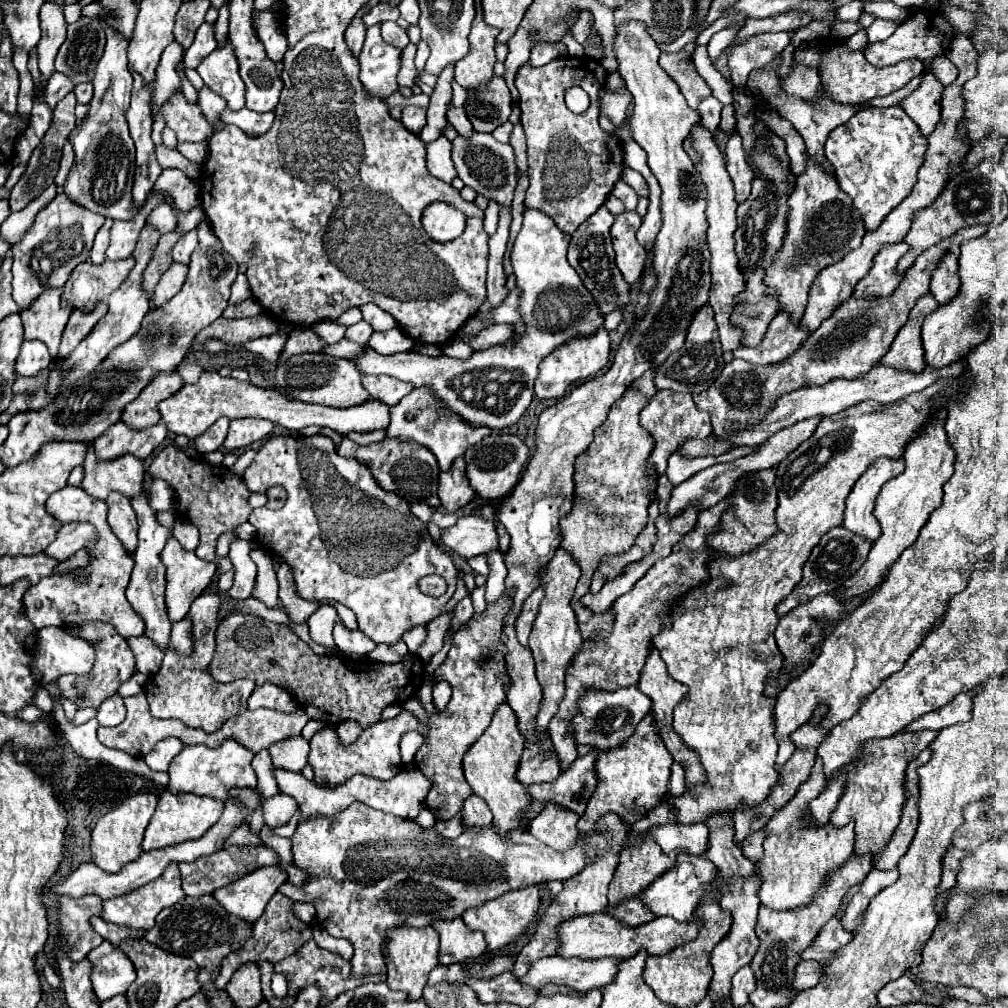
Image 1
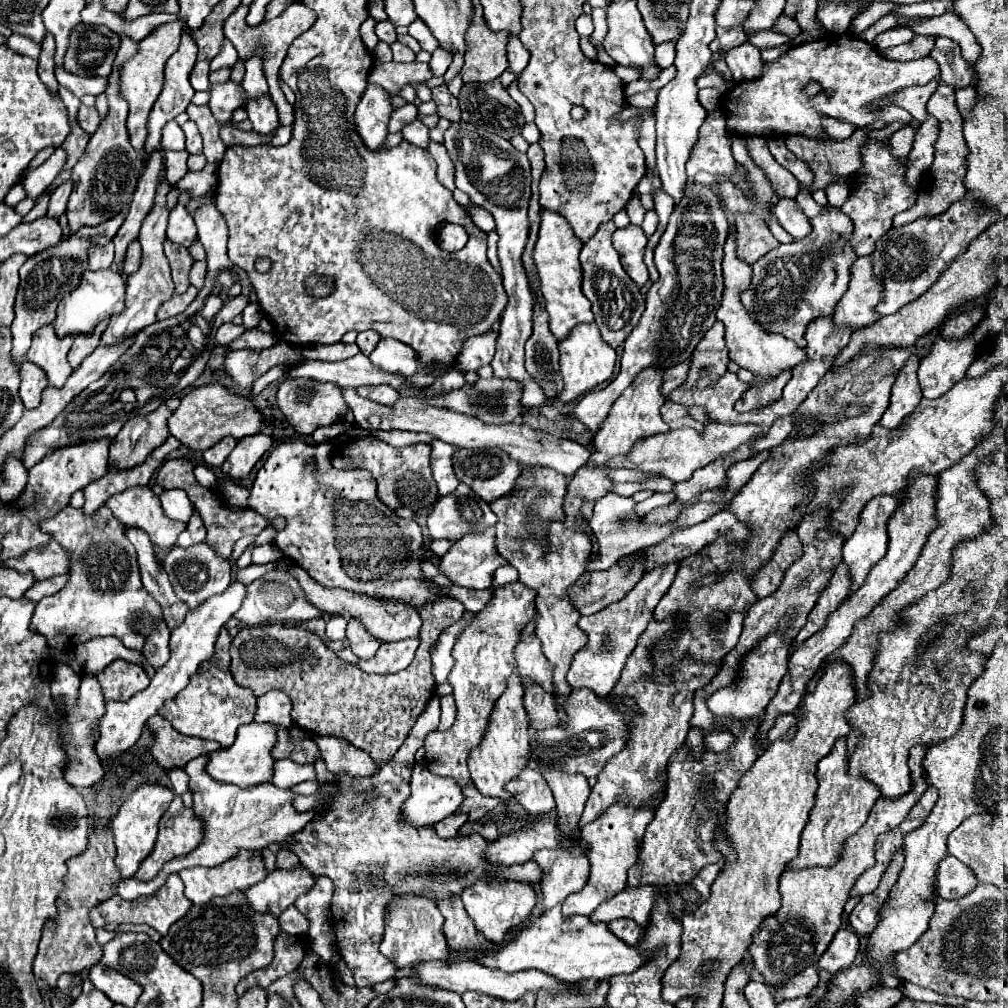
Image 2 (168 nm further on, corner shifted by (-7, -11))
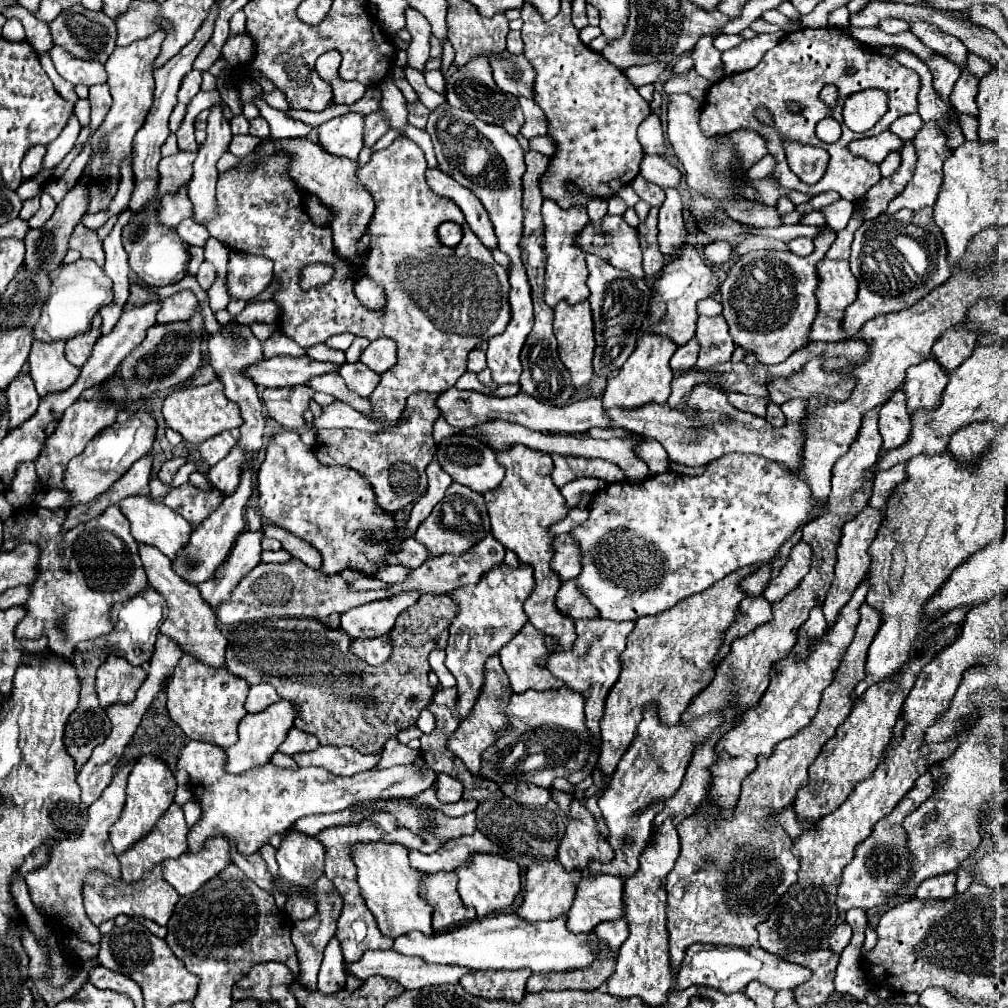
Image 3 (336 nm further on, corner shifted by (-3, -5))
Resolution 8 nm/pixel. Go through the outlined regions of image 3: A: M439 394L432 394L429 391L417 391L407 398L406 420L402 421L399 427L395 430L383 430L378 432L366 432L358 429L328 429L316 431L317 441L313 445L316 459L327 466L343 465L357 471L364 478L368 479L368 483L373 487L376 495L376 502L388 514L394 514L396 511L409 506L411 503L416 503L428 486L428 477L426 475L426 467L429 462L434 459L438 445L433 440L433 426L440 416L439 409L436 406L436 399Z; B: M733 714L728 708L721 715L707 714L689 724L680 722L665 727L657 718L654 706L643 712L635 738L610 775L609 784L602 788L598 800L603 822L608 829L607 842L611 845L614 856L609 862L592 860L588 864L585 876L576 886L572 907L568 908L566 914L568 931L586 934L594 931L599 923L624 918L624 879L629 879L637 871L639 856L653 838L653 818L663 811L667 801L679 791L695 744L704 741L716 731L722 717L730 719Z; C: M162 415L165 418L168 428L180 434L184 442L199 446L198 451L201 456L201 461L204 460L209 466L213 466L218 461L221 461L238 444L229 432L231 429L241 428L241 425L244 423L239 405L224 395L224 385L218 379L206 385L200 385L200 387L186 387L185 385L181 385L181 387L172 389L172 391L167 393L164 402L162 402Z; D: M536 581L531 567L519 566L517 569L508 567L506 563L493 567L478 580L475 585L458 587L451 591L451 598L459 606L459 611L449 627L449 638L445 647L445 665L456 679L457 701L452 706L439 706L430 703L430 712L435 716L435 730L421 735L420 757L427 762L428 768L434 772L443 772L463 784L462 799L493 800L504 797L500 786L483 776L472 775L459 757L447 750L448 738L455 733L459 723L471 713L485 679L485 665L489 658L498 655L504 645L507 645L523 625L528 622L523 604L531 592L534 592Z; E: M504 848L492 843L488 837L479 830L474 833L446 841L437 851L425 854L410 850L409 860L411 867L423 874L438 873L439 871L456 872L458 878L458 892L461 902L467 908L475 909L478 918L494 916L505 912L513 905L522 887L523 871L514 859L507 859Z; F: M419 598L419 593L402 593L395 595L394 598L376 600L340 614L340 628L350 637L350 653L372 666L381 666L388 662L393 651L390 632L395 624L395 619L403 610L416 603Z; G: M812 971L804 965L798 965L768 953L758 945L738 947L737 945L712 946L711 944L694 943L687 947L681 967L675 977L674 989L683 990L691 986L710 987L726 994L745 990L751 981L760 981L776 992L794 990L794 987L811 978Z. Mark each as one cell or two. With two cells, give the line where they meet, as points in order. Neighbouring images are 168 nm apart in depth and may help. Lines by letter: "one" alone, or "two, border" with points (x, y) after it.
A: one
B: two, border (585, 875), (590, 877), (592, 875), (611, 874), (623, 880)
C: two, border (228, 432), (219, 432), (198, 445)
D: one
E: two, border (502, 855), (499, 853), (476, 854), (459, 866), (456, 871)
F: two, border (389, 633), (386, 632), (375, 637), (350, 638)
G: one

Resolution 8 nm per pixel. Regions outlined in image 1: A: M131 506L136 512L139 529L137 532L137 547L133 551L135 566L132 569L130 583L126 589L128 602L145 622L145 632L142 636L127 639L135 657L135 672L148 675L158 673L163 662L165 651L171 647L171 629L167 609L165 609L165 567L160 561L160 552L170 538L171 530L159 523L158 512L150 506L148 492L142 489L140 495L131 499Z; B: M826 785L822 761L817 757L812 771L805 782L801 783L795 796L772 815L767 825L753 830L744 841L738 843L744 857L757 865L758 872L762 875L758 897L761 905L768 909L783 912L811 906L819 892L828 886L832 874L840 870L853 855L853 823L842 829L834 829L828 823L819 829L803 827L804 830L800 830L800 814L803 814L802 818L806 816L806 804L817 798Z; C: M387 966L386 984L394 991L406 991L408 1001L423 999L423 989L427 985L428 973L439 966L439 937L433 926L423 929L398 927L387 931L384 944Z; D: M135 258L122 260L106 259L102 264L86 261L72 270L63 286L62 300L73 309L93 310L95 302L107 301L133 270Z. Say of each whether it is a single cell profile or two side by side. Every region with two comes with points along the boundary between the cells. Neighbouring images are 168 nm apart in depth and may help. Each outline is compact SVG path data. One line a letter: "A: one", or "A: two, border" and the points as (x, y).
A: two, border (143, 634), (154, 644), (164, 652)
B: two, border (767, 825), (768, 832), (762, 844), (763, 855), (756, 862), (757, 864)
C: one
D: one

